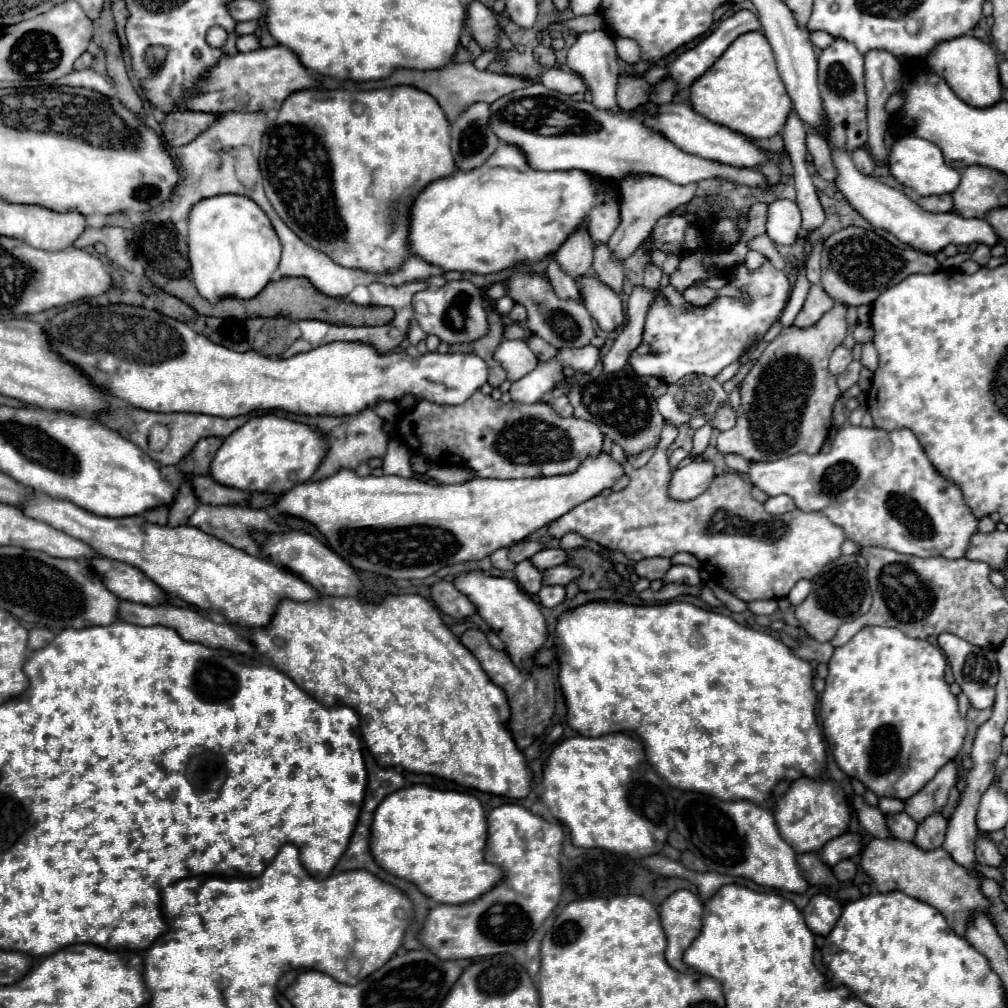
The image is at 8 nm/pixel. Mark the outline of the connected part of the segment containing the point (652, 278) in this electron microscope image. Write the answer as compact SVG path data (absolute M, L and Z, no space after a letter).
M648 262L644 270L644 286L656 292L660 286L660 278L662 278L662 270L654 262Z

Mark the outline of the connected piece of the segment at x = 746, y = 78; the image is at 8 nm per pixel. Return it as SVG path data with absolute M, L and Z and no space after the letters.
M748 32L736 38L728 50L690 86L692 108L706 120L726 126L752 140L778 134L792 110L792 100L776 70L772 48L762 32Z

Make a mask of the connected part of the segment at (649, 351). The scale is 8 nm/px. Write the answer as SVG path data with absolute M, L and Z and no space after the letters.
M766 260L758 270L748 270L744 264L736 264L726 280L752 300L744 302L732 296L718 296L712 304L688 310L670 304L658 294L648 308L642 342L630 352L630 368L638 376L652 376L666 384L674 384L688 374L716 376L722 368L730 366L744 354L752 338L756 338L758 344L768 328L780 318L790 296L790 282L782 270L776 270L770 264L770 260Z

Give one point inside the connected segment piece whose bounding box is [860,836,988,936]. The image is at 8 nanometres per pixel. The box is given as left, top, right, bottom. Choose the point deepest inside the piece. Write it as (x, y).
(933, 877)

